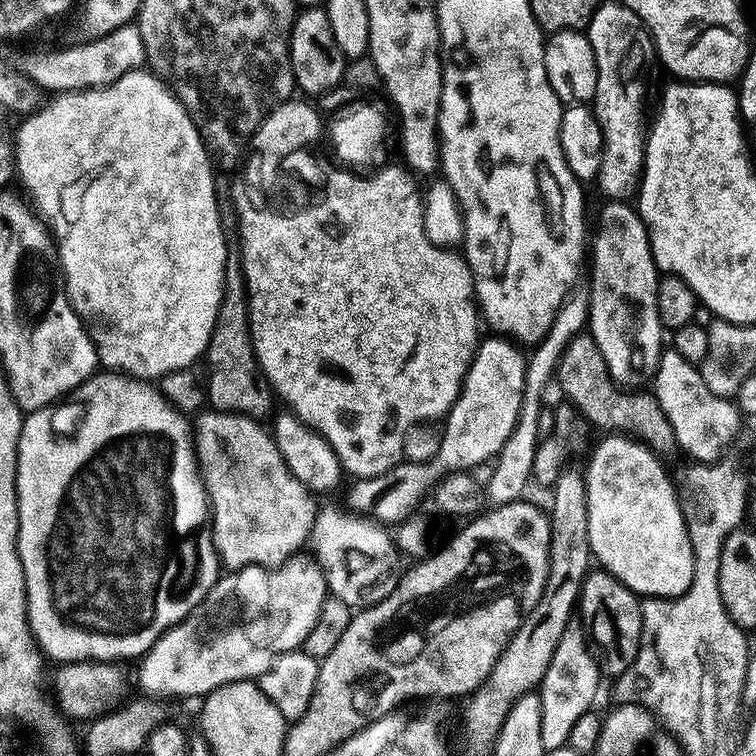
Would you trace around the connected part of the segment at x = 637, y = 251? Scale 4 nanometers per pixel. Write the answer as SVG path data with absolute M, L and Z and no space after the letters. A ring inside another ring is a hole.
M607 201L605 205L598 218L594 242L592 244L591 241L590 244L592 273L590 273L591 304L588 332L594 338L612 379L621 387L640 388L655 377L657 366L660 364L660 355L664 349L662 342L664 327L658 312L660 271L653 258L648 228L641 219L639 211L625 201Z

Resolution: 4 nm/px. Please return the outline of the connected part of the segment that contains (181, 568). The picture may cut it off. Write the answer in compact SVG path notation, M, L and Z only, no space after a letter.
M111 370L93 374L74 393L84 403L84 417L76 425L64 424L64 412L60 406L40 408L27 413L20 426L20 441L16 455L16 505L18 506L18 534L16 549L22 562L22 574L26 586L28 603L28 630L36 647L45 657L58 660L61 665L80 661L123 662L131 656L143 657L154 646L163 632L185 620L206 594L215 586L222 572L220 557L217 556L211 539L200 527L205 527L210 516L208 495L200 479L195 463L195 453L190 441L190 424L185 413L179 412L164 399L164 393L151 383L125 376Z

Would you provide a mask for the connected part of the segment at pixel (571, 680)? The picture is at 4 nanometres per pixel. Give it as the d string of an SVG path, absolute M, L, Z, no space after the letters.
M569 626L562 634L562 642L558 642L558 650L554 650L554 658L550 658L550 666L542 678L538 695L542 702L542 746L545 753L554 751L556 748L563 748L570 738L570 730L582 714L593 711L596 695L600 692L600 680L602 673L596 664L595 655L588 643L587 635L580 626Z

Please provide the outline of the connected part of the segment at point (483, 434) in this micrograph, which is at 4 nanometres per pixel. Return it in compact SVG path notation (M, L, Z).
M485 339L477 347L476 357L472 359L472 364L464 375L460 397L443 421L444 433L440 436L440 445L432 460L425 464L401 462L380 476L353 479L348 496L353 504L351 507L357 513L371 513L385 526L399 525L413 515L412 510L419 504L420 498L423 495L425 497L445 476L454 472L476 470L472 468L489 459L488 464L498 456L519 420L528 361L525 353L520 353L521 349L511 339L492 339L496 340Z

